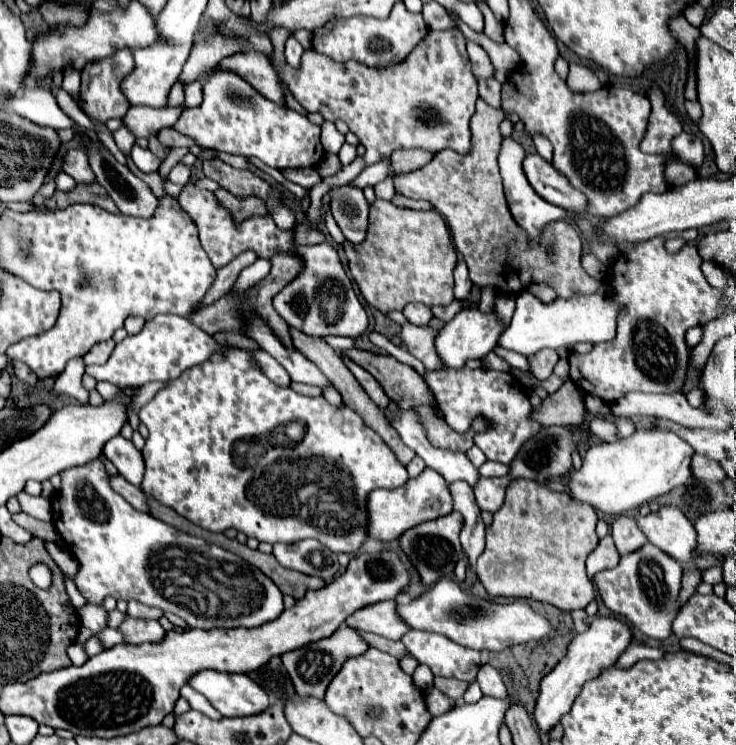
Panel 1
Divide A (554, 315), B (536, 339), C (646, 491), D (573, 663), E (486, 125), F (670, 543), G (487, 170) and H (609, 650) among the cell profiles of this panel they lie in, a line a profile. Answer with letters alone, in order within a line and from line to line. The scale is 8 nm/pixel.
A B
C
D H
E G
F

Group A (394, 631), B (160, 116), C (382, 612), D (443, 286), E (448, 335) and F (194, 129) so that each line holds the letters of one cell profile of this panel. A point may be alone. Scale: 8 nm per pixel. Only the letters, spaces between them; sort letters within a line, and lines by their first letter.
A C
B
D
E
F

